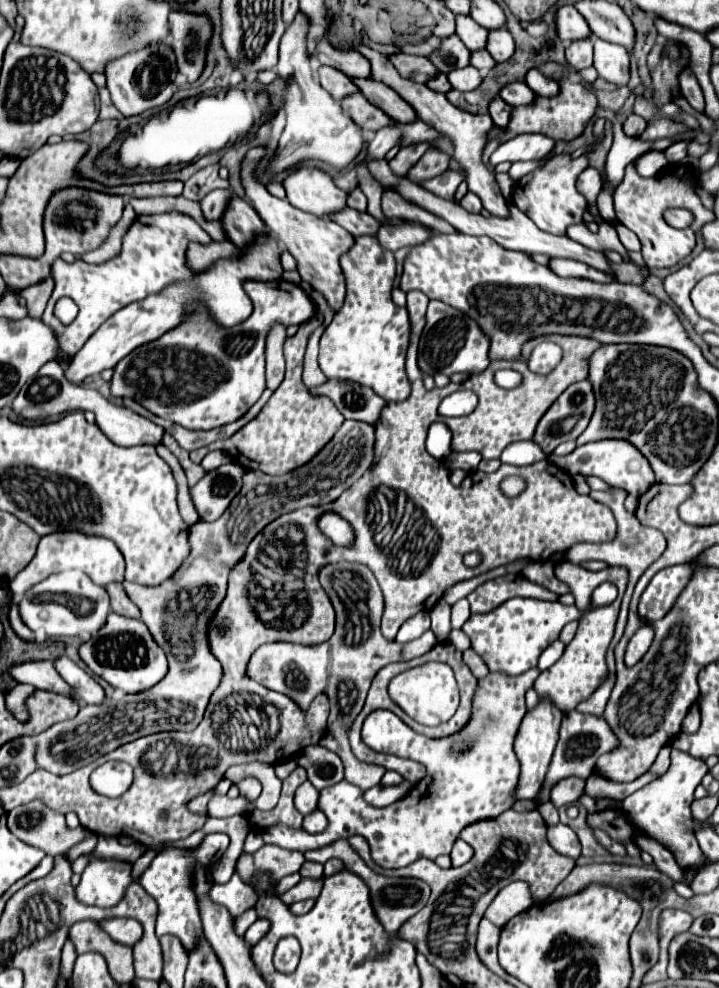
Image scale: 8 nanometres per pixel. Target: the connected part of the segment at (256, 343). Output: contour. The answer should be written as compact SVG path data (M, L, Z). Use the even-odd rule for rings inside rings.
M278 279L278 281L246 281L244 291L250 295L254 303L252 315L232 329L222 329L208 317L206 311L196 311L190 319L186 319L180 327L168 331L164 337L160 337L154 343L138 347L134 353L124 357L114 367L112 377L112 395L114 397L132 397L140 405L144 405L154 415L174 421L190 431L208 431L222 425L228 425L236 419L240 419L262 395L266 389L266 377L264 377L264 365L266 365L266 337L274 325L302 325L310 321L316 313L316 307L312 299L294 283Z

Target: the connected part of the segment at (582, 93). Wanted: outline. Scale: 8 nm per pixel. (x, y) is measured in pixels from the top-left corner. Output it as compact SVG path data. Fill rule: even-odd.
M562 77L558 81L558 85L560 85L560 91L554 97L536 97L536 101L526 107L512 107L510 123L506 125L504 133L500 135L500 143L506 143L508 139L522 135L522 133L542 133L554 141L572 141L572 139L580 137L584 133L586 125L594 117L598 99L596 99L594 91L582 81L574 83L570 77Z

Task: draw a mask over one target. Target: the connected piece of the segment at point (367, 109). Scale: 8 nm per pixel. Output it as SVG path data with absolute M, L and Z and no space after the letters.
M362 93L348 95L346 99L340 101L340 105L342 105L342 111L346 111L350 119L354 119L354 123L368 133L376 133L378 129L392 123L390 117L382 109L372 107L372 103L368 103L368 99Z

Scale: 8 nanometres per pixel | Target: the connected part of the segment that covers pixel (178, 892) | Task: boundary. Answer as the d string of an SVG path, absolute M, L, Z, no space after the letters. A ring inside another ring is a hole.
M212 833L212 835L206 835L202 845L194 851L164 849L154 857L150 867L138 879L138 883L146 889L146 893L150 893L156 899L156 903L160 907L158 921L156 921L156 933L176 935L188 953L202 939L200 917L198 917L198 911L192 909L196 905L194 903L194 893L192 893L192 871L198 863L214 865L220 859L220 855L226 851L228 843L230 843L230 837L226 833Z

